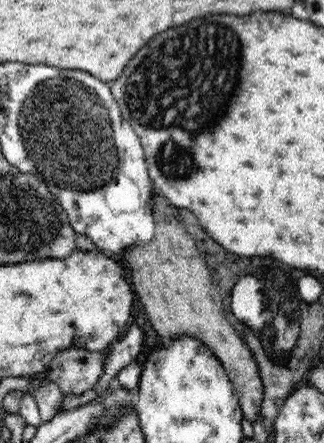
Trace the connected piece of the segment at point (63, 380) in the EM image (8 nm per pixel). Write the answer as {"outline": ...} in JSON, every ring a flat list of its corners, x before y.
{"outline":[[77,348,65,350,61,354,54,356,45,370,46,378,54,382,59,390,65,395,72,392,72,394,83,394,87,390,91,390,96,382,99,382,99,376,105,370,105,355,103,352,91,352]]}

